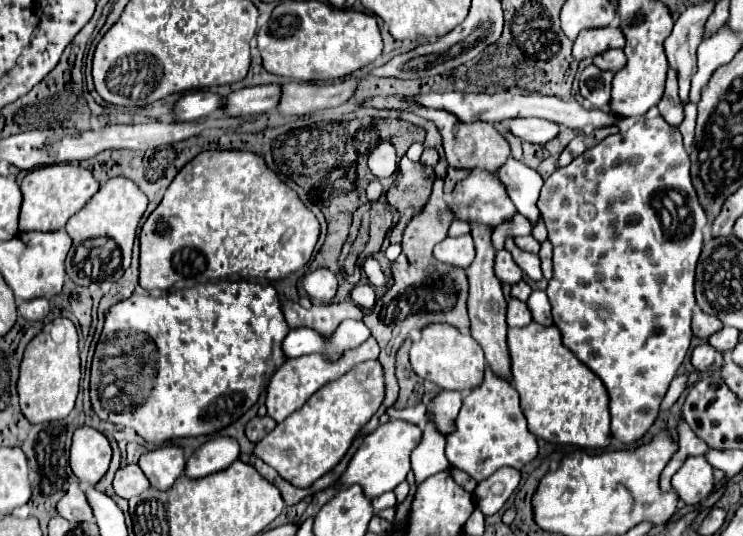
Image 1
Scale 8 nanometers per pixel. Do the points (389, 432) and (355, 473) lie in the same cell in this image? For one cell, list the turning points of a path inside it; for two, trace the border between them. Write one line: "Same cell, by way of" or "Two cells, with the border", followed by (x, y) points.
Same cell, by way of (369, 468)

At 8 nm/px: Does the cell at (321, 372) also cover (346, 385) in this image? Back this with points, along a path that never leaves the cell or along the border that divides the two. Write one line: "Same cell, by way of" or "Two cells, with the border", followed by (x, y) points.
Two cells, with the border (289, 416), (294, 411), (300, 409), (318, 389), (327, 385), (330, 381), (336, 381), (336, 379), (342, 377), (352, 367), (364, 361), (378, 360)

